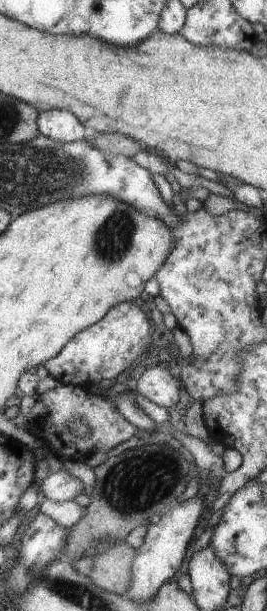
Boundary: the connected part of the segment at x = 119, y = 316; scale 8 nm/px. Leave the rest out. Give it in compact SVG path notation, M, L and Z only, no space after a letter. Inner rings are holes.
M134 300L115 303L96 321L75 333L67 344L50 359L42 362L49 375L57 382L86 387L102 379L113 379L134 359L151 350L151 320Z

